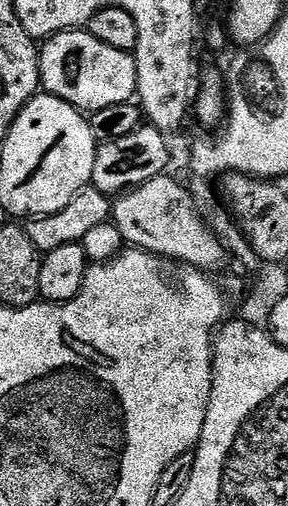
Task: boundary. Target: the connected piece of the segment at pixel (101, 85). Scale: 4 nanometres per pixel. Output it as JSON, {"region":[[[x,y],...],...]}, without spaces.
{"region":[[[86,29],[66,30],[42,43],[39,51],[39,81],[48,94],[65,100],[80,112],[94,112],[125,104],[136,97],[139,63],[134,53],[101,44]]]}

